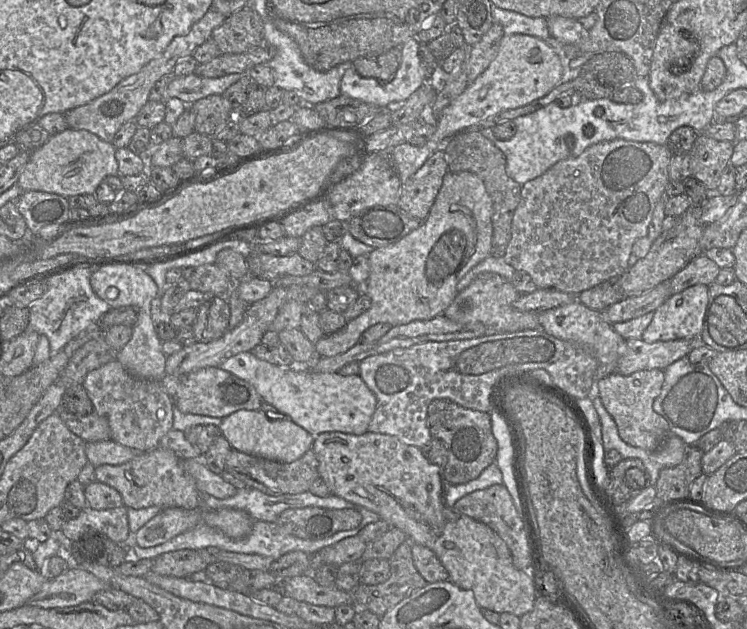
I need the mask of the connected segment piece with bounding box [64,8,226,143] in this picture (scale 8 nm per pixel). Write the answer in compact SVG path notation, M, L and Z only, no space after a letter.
M211 8L196 22L185 35L175 37L164 52L152 59L139 72L123 79L112 90L94 99L86 105L64 113L69 128L89 131L100 139L112 143L119 128L127 121L135 120L139 111L148 102L148 97L155 83L163 76L172 76L175 65L209 40L215 28L219 27L226 16Z

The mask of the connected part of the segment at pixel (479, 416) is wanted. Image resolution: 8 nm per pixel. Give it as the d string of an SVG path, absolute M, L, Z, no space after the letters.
M448 399L433 400L428 406L428 428L432 438L446 445L448 461L443 471L451 485L465 484L478 478L496 460L498 444L487 412L467 409Z

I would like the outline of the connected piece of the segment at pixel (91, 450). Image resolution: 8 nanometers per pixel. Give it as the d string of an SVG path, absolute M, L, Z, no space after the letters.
M112 440L87 442L85 452L88 462L95 467L105 464L121 465L142 453Z

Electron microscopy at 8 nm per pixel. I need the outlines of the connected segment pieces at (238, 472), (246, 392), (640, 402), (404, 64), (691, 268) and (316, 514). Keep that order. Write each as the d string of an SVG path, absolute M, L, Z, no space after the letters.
M312 448L291 463L255 457L233 449L226 459L226 470L246 483L248 487L268 495L295 495L309 491L312 483L320 477L319 462Z
M207 367L181 375L168 375L160 381L175 407L184 414L225 418L239 410L259 410L264 402L248 382L219 367Z
M664 369L640 370L630 375L612 373L595 382L599 397L614 419L621 439L630 446L647 452L656 451L670 435L667 421L653 409L654 400L660 395L664 383Z
M416 37L410 38L401 46L401 62L394 78L389 82L383 82L375 78L365 78L358 74L353 65L350 65L343 73L340 82L342 95L361 100L365 103L381 108L392 108L405 102L426 81L420 65L418 55L419 41Z
M701 253L670 279L671 293L677 294L697 284L711 285L719 272L720 267Z
M305 507L283 511L275 523L287 534L301 539L319 540L354 529L361 521L361 514L354 509Z

